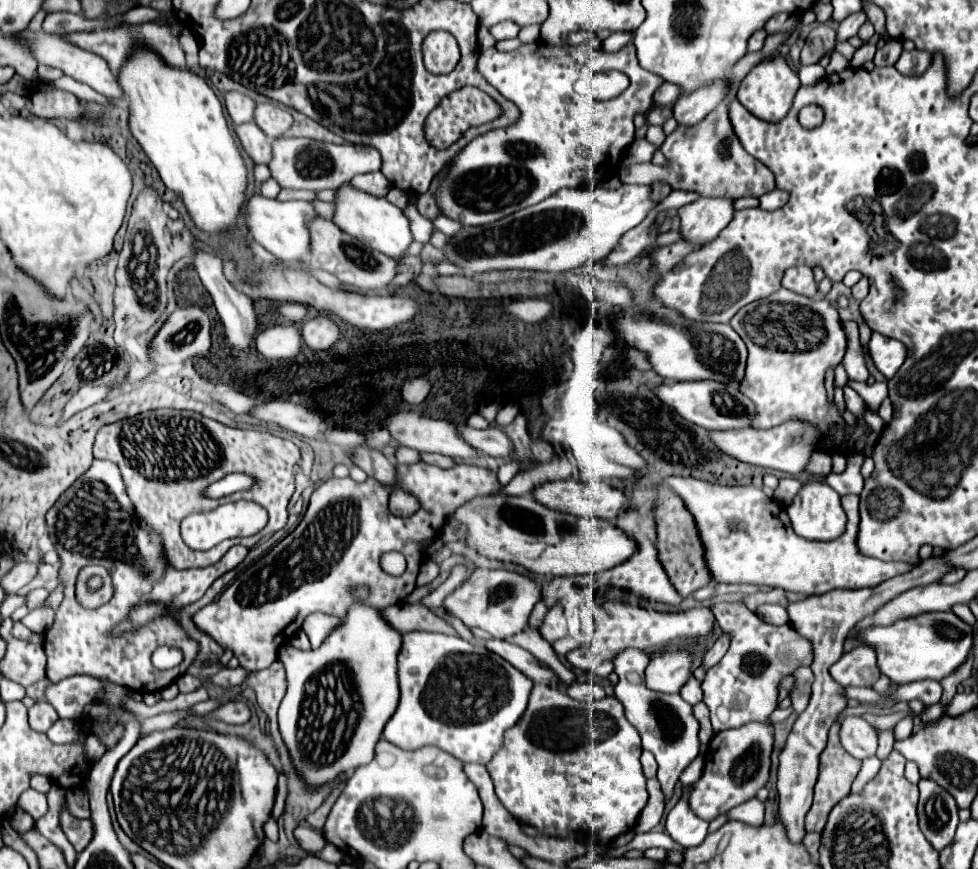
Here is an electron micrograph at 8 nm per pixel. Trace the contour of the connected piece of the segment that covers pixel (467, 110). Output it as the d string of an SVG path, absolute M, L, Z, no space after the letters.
M460 88L460 90L452 92L452 96L446 96L440 102L440 106L428 116L428 120L426 120L426 136L428 136L428 142L432 146L436 146L436 148L448 148L470 126L484 124L488 120L494 120L496 116L500 116L500 106L488 94L480 92L478 88Z

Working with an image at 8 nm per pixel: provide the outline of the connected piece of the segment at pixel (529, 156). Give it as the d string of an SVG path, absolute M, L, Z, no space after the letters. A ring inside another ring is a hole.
M532 42L512 52L498 52L496 48L490 48L490 50L484 50L478 58L478 72L504 98L508 98L518 106L520 118L506 128L490 130L486 134L480 134L472 142L468 142L466 148L458 156L454 156L446 166L446 170L442 172L440 184L436 188L436 204L444 216L464 226L484 226L484 224L496 222L520 208L538 204L540 200L552 196L560 188L578 188L586 180L586 176L588 176L588 186L594 186L596 180L602 182L610 178L618 170L622 152L634 140L634 122L632 122L634 114L644 114L650 108L652 94L662 84L660 76L652 76L652 72L640 68L636 60L634 44L626 44L622 50L612 54L592 50L588 44L568 46L568 48L548 48L548 44ZM570 50L590 50L592 62L586 62L586 64L594 64L594 70L598 72L604 72L604 70L626 72L626 76L630 78L628 90L604 102L582 98L574 90L574 82L578 80L578 62L568 58L568 54L578 54L578 52L570 52Z

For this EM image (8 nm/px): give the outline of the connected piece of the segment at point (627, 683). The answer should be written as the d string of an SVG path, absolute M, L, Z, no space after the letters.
M628 648L628 652L620 652L614 660L614 672L620 676L614 686L616 698L624 704L628 722L638 730L644 750L650 750L658 762L658 780L662 784L664 802L668 802L674 794L674 786L684 772L684 768L698 756L698 720L692 714L692 706L680 698L680 694L664 694L654 692L644 684L644 670L650 664L650 656L646 652Z

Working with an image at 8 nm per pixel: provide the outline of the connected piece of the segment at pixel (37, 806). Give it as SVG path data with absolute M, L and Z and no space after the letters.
M28 788L26 792L22 792L20 800L18 800L18 806L22 810L26 810L34 820L40 820L46 812L48 812L48 802L46 802L46 796Z

